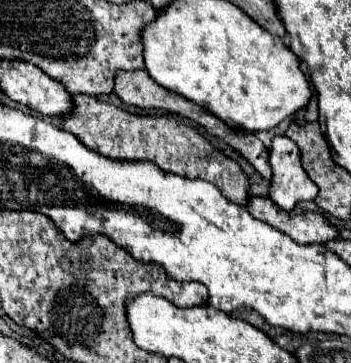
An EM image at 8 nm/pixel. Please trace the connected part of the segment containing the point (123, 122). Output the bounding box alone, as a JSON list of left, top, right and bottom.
[60,95,250,207]

